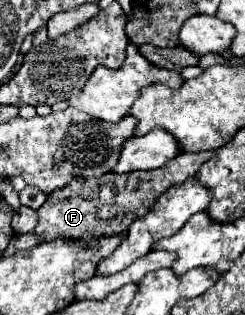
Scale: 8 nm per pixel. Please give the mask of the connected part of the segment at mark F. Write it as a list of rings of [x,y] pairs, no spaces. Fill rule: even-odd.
[[[214,152],[200,154],[178,154],[164,166],[156,170],[140,170],[132,174],[102,174],[100,178],[74,178],[68,186],[48,194],[46,202],[38,208],[38,224],[34,228],[34,236],[42,238],[42,242],[52,242],[56,238],[66,240],[88,240],[114,236],[128,230],[128,226],[148,214],[152,210],[158,194],[164,194],[170,186],[178,182],[186,182],[190,176],[198,172],[198,168],[212,158]]]

